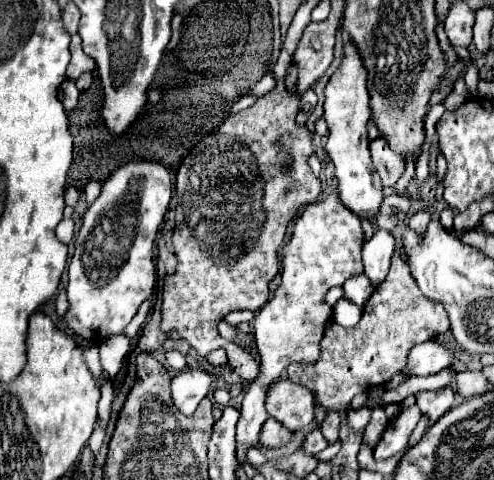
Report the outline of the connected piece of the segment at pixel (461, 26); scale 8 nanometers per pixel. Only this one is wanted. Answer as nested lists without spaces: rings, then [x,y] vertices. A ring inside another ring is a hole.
[[[457,2],[451,6],[451,12],[445,20],[445,34],[451,46],[461,46],[461,48],[471,46],[473,22],[475,22],[475,12],[469,10],[465,2]]]

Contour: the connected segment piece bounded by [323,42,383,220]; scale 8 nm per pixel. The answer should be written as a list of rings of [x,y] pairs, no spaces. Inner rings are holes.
[[[345,42],[345,56],[341,60],[341,66],[331,76],[325,88],[323,118],[327,120],[329,126],[329,140],[325,150],[337,168],[335,176],[339,182],[339,198],[351,212],[357,212],[357,216],[373,220],[379,214],[379,206],[383,202],[383,186],[371,164],[369,144],[367,144],[367,122],[371,118],[367,72],[363,68],[361,56],[357,54],[357,48],[351,42]]]

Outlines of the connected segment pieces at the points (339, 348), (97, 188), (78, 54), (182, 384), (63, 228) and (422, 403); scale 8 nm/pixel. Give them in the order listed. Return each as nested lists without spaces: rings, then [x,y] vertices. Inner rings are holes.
[[[393,256],[391,270],[389,270],[385,282],[379,288],[375,288],[371,298],[365,302],[363,316],[361,316],[359,324],[353,326],[353,328],[343,328],[339,324],[333,324],[321,340],[319,360],[315,364],[305,364],[305,362],[303,364],[291,364],[287,368],[287,374],[289,374],[289,380],[293,380],[295,384],[309,388],[313,392],[315,400],[323,406],[325,412],[329,412],[329,410],[345,412],[345,408],[349,406],[349,402],[353,400],[355,394],[367,392],[373,386],[387,384],[389,378],[393,374],[397,374],[407,364],[407,354],[415,344],[433,340],[437,334],[443,334],[447,330],[449,330],[449,318],[447,318],[443,304],[437,304],[437,302],[425,298],[419,292],[413,276],[409,272],[409,264],[401,256]]]
[[[91,181],[85,186],[85,198],[87,207],[90,207],[95,201],[97,196],[100,194],[103,184],[99,181]]]
[[[75,34],[71,38],[71,62],[69,62],[69,80],[77,80],[81,74],[91,72],[95,68],[95,60],[89,58],[81,48],[81,38]]]
[[[181,370],[171,380],[171,398],[177,410],[185,416],[191,416],[199,406],[199,400],[205,398],[211,388],[211,374],[203,370]]]
[[[63,218],[59,224],[57,224],[57,238],[61,242],[71,242],[73,238],[73,220],[71,218]]]
[[[449,386],[441,388],[441,390],[435,390],[435,392],[419,392],[415,394],[417,398],[417,406],[419,410],[423,412],[423,416],[429,418],[429,426],[435,424],[449,408],[453,408],[453,400],[455,400],[455,394]]]

